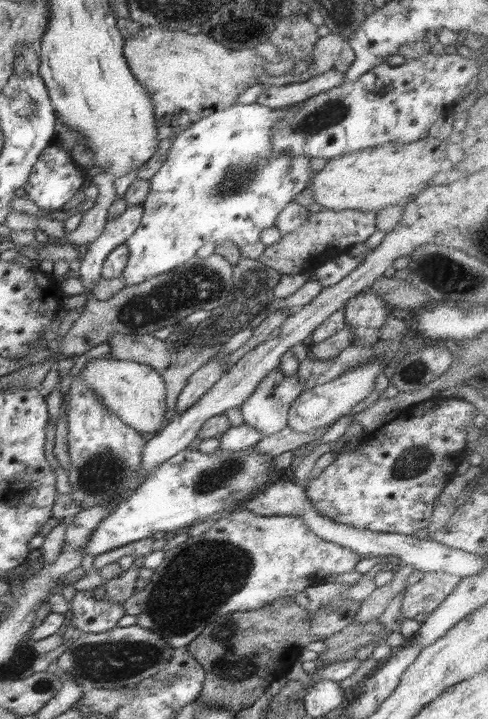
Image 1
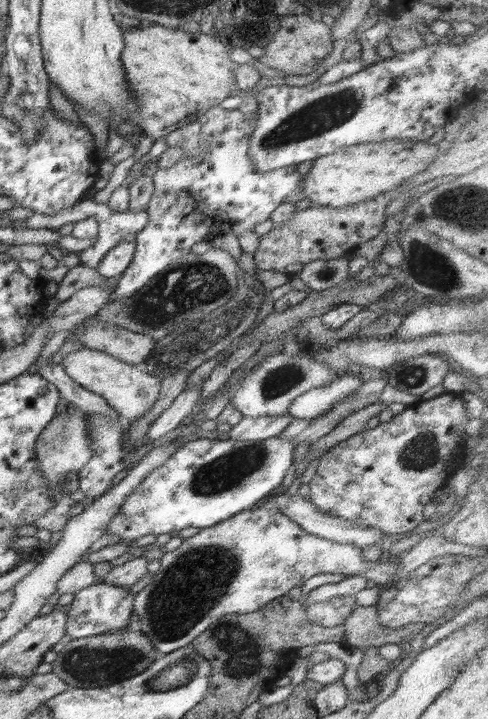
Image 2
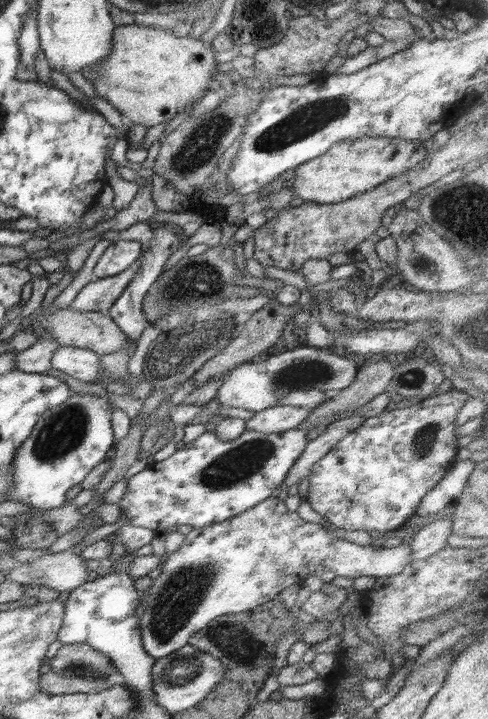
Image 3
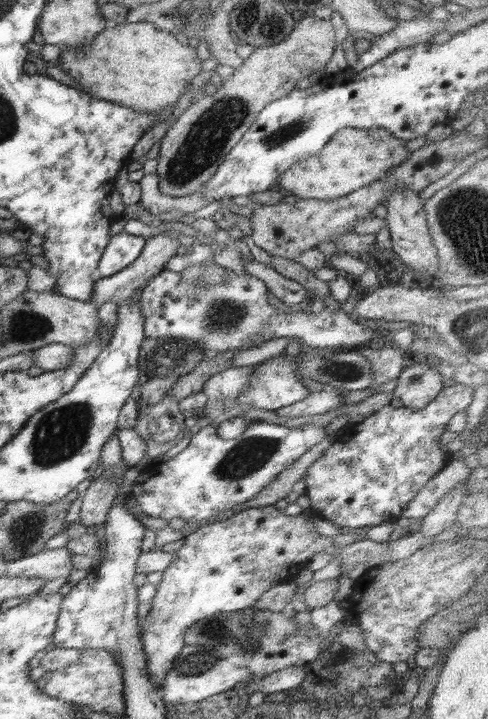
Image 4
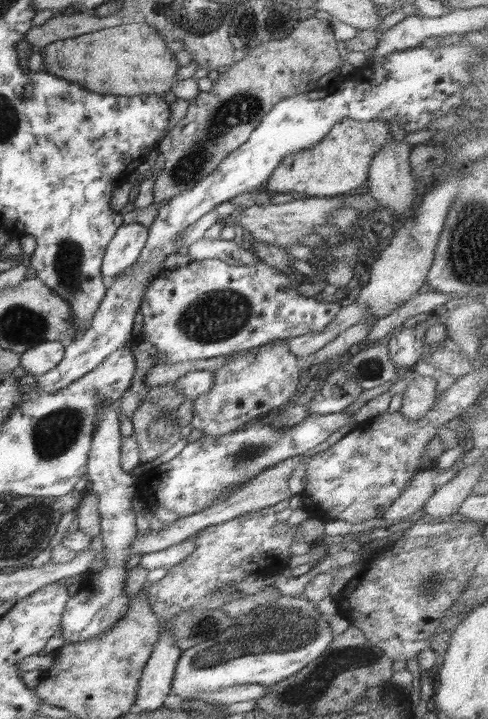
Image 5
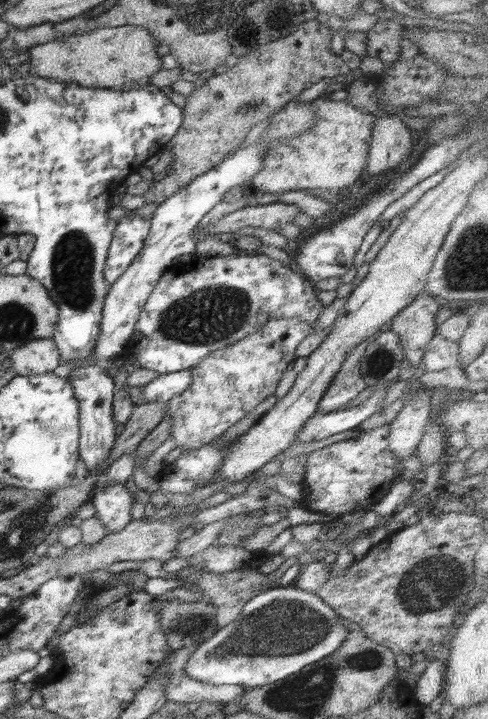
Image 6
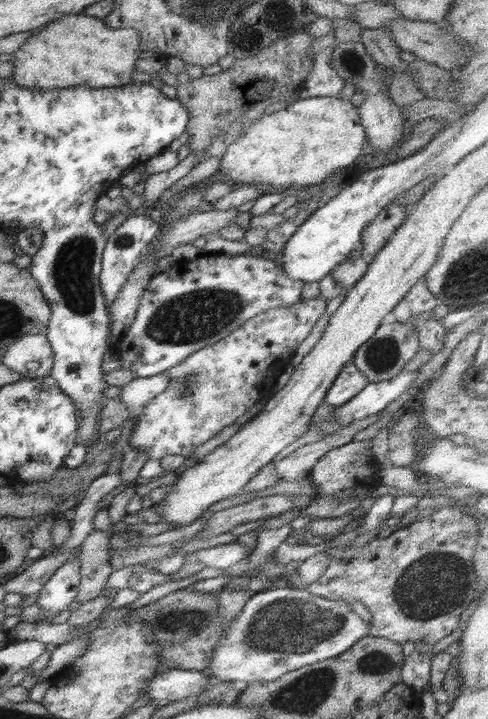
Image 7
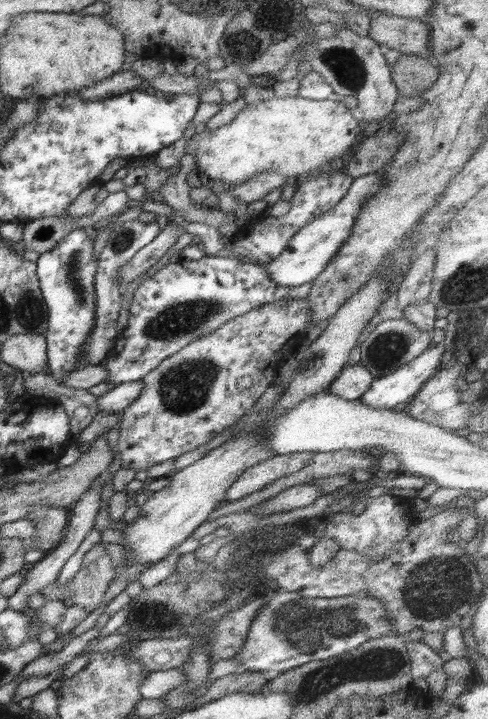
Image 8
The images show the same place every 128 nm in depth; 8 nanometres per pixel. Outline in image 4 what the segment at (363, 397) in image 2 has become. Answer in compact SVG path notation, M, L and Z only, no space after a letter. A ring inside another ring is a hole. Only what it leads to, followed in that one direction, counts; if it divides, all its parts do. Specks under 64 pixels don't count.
M398 344L387 345L380 349L361 346L358 351L364 357L370 359L370 365L372 365L372 371L374 371L374 382L368 384L369 388L379 386L393 378L398 378L407 361L410 360L407 352L399 348Z

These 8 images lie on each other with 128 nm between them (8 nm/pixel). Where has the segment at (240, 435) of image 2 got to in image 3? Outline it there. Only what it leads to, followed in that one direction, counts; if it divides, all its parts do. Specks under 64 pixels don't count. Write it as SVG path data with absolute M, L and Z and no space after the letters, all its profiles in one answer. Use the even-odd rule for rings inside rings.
M280 406L261 410L247 420L246 431L278 433L296 429L312 410L306 407Z

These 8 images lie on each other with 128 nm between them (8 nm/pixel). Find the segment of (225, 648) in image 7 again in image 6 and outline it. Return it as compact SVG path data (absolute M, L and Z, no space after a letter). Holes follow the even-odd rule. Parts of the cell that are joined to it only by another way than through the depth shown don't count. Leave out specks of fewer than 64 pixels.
M294 585L272 587L244 605L238 620L218 630L188 659L182 672L213 685L261 687L300 672L338 650L350 630L345 619L315 592Z

